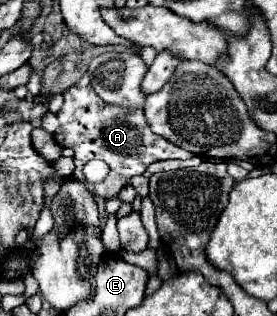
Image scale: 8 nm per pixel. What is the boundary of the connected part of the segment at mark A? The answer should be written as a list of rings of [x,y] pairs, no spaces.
[[[85,73],[75,85],[71,85],[65,93],[63,109],[57,113],[59,117],[59,131],[55,131],[55,141],[61,147],[71,147],[75,151],[75,177],[83,179],[83,165],[91,159],[105,161],[111,171],[105,181],[97,185],[89,185],[87,189],[96,196],[109,199],[115,197],[125,185],[129,185],[131,177],[143,175],[143,171],[161,159],[189,159],[193,157],[191,151],[185,151],[183,147],[173,145],[171,141],[155,135],[143,115],[143,107],[131,107],[123,109],[117,105],[107,105],[103,99],[93,91],[91,79]]]

